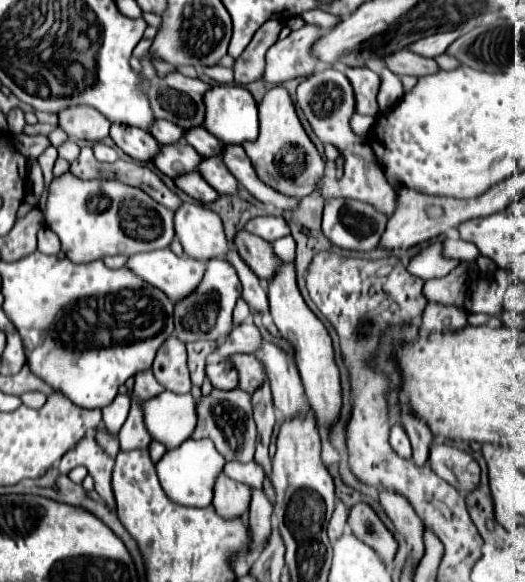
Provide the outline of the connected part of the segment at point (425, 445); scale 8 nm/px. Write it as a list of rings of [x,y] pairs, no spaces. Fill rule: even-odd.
[[[403,408],[401,412],[401,424],[409,436],[411,448],[413,448],[413,462],[417,466],[425,466],[429,458],[429,446],[431,446],[431,432],[425,422],[421,422],[417,416],[413,416],[409,410]]]

